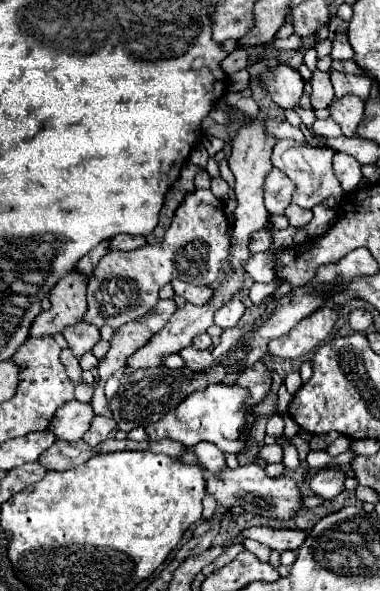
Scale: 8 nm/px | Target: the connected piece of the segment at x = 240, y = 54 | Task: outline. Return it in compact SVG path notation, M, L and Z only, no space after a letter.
M245 48L233 50L233 52L225 58L223 66L225 66L225 72L227 72L227 74L233 74L233 72L243 70L243 68L247 66L247 50L245 50Z

